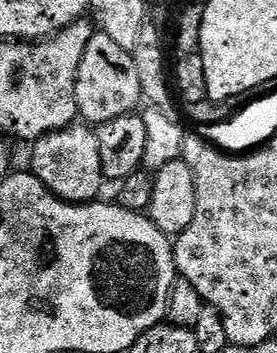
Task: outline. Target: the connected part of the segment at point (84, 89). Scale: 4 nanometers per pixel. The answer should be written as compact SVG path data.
M104 32L94 33L79 64L75 94L78 113L89 124L100 124L124 114L134 113L138 109L137 105L142 104L143 95L139 71L132 53L119 47Z

